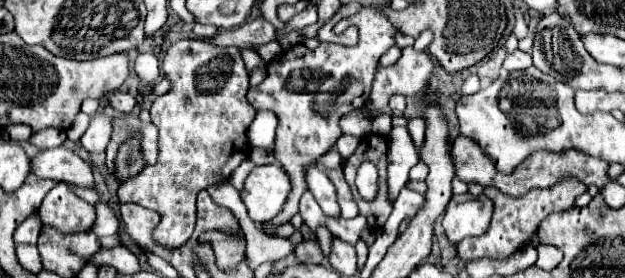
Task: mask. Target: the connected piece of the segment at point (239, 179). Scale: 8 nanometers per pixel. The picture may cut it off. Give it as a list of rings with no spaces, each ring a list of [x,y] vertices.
[[[245,160],[245,162],[243,162],[243,164],[233,172],[233,178],[229,178],[229,182],[231,182],[237,190],[241,190],[243,184],[245,184],[245,178],[247,178],[249,172],[253,170],[253,166],[255,166],[255,164],[253,164],[251,160]]]

